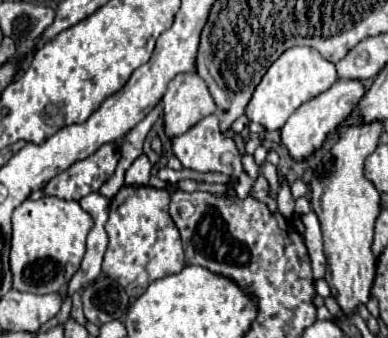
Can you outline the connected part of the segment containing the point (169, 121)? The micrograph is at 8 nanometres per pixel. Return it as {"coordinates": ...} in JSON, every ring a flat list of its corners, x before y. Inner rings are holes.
{"coordinates":[[187,72,179,74,169,82,163,96,165,112,165,132,169,136,179,136,201,118,215,112,215,102,207,90,207,84,199,74]]}

